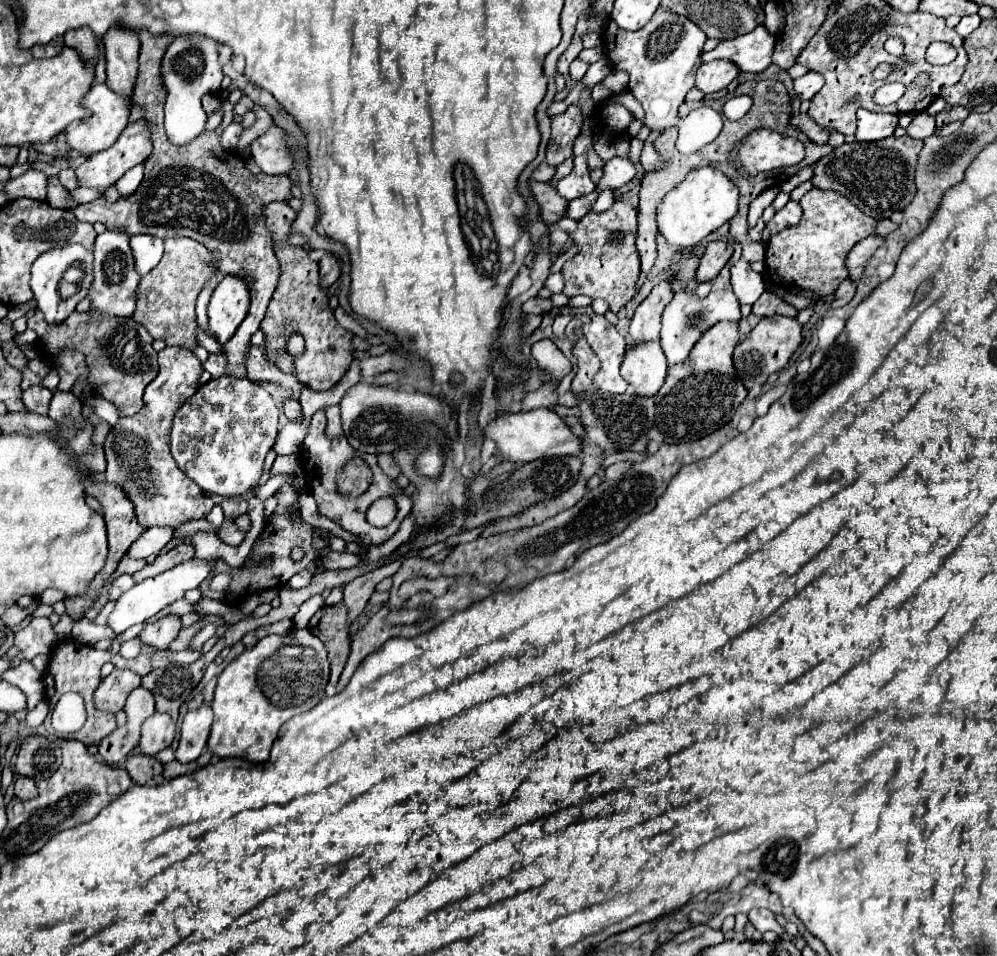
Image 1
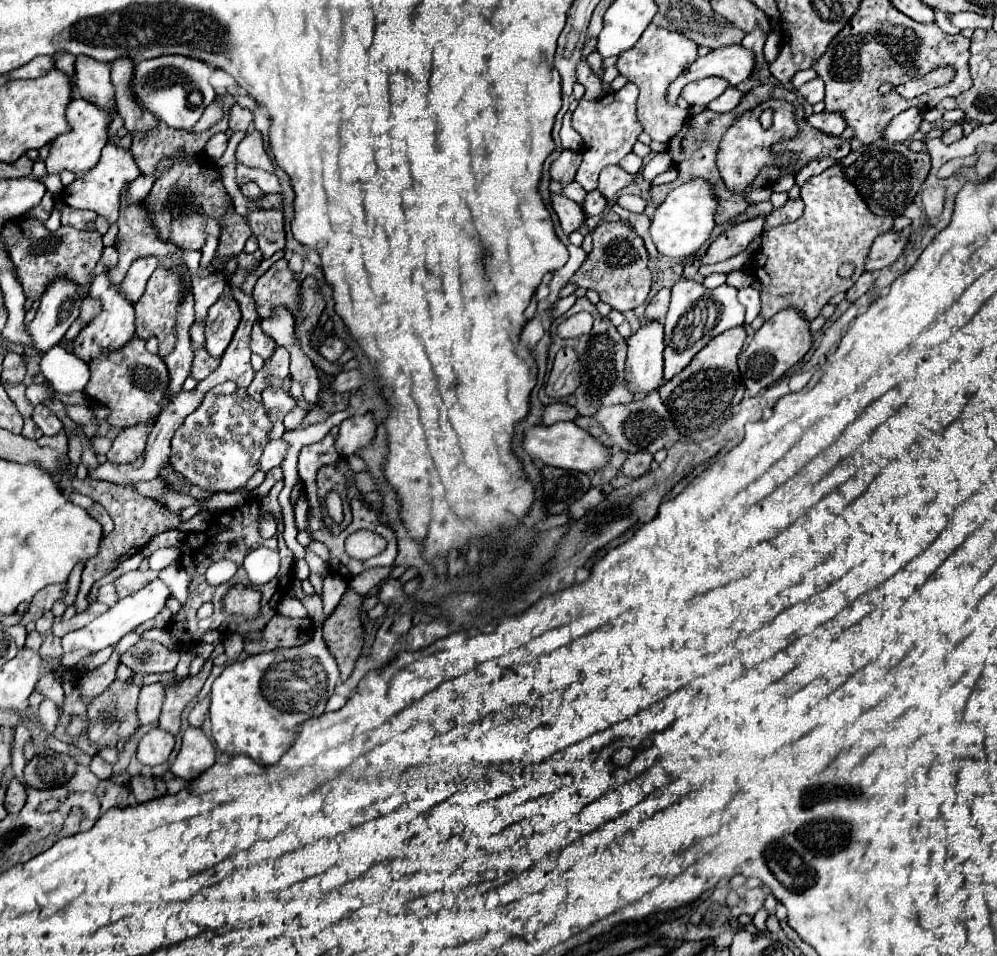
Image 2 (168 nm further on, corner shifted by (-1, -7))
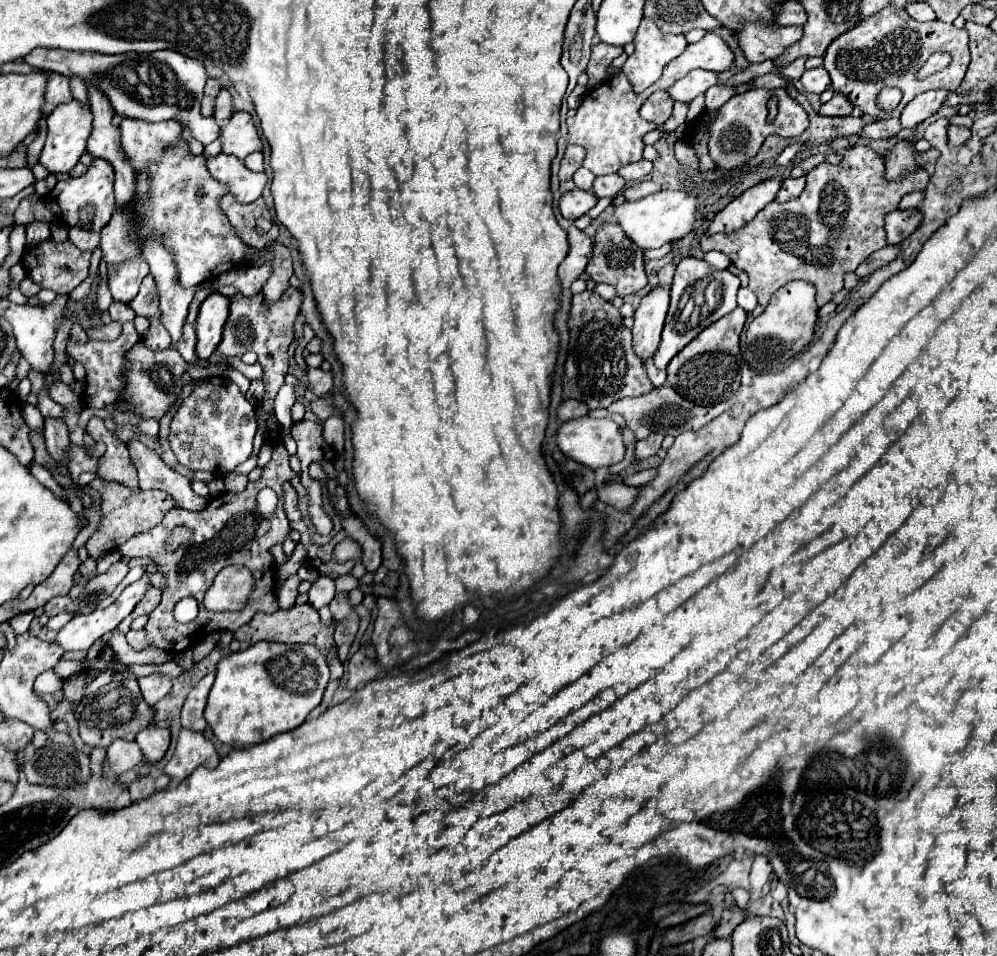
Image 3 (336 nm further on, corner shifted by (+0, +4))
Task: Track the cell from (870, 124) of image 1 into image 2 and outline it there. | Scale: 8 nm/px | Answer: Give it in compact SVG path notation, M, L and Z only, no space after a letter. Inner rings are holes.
M916 107L908 109L890 121L890 125L886 127L882 137L888 141L894 141L894 143L904 143L920 129L922 121L924 121L922 109L916 109Z

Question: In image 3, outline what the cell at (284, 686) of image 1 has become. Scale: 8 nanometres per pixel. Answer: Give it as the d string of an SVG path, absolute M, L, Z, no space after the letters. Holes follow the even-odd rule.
M257 642L247 650L227 654L219 660L217 678L205 708L205 720L213 734L225 744L261 744L275 734L301 726L307 714L321 704L329 678L329 664L317 646Z

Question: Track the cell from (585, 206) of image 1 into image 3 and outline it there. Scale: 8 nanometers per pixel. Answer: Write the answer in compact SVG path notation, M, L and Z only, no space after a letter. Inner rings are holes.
M617 174L597 176L595 182L593 182L591 192L593 192L597 198L605 198L605 196L613 198L613 196L617 196L617 194L625 188L625 184L627 184L627 182L625 182L621 176L617 176Z

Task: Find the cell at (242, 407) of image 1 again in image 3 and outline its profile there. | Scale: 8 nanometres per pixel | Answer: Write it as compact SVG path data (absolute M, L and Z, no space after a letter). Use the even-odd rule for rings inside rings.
M215 376L205 380L205 384L199 384L197 390L193 390L193 394L183 400L171 422L169 444L179 464L187 466L189 470L225 476L251 456L255 432L255 406L229 378Z

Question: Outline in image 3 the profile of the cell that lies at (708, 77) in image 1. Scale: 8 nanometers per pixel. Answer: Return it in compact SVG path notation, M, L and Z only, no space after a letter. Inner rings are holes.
M693 70L687 76L683 76L681 80L677 80L671 90L669 96L673 100L681 100L681 102L691 102L695 96L707 92L707 88L711 88L713 84L717 84L719 74L717 72L709 72L709 70Z

